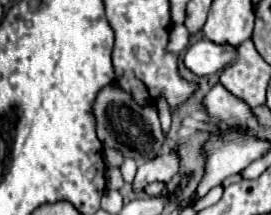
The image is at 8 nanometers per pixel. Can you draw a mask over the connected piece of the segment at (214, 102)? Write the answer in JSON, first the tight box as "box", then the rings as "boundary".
{"box":[203,84,253,128],"boundary":[[[221,84],[211,88],[211,92],[205,96],[203,104],[207,106],[207,112],[211,116],[215,116],[217,120],[221,120],[225,126],[245,128],[247,120],[253,118],[251,108],[243,100],[229,94]]]}

